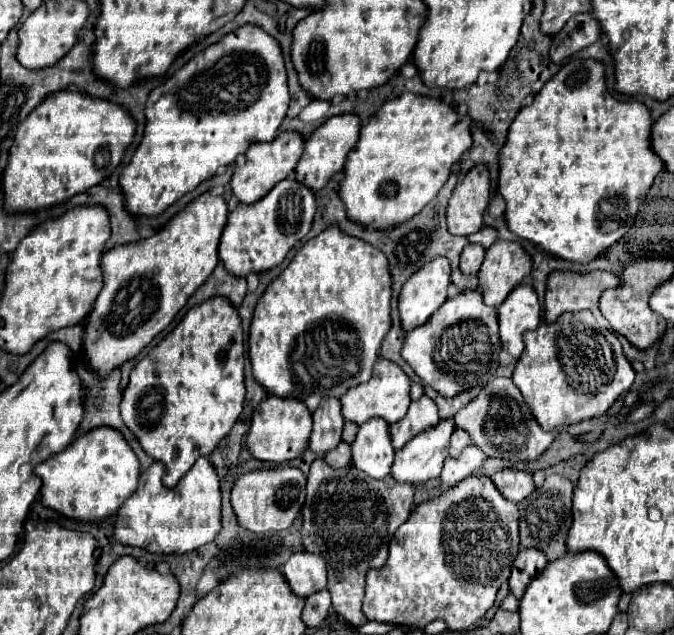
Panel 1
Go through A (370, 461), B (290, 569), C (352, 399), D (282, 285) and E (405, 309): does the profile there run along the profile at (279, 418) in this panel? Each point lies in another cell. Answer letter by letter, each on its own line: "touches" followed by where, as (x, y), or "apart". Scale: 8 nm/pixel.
A: apart
B: apart
C: apart
D: touches (292, 397)
E: apart

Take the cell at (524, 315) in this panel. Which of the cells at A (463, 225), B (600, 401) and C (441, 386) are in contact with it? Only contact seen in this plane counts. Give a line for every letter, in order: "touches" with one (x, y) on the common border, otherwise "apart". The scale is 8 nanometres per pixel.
A: apart
B: touches (523, 340)
C: touches (498, 329)

